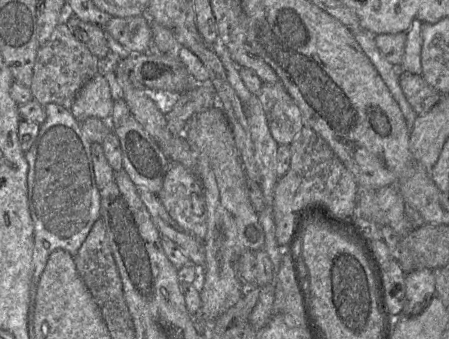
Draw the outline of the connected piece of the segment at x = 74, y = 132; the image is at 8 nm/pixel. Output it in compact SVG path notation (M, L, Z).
M56 103L45 107L46 120L25 158L28 162L28 207L34 226L33 275L30 298L32 314L41 275L49 255L57 249L75 257L100 216L100 190L97 187L92 142L69 109Z

